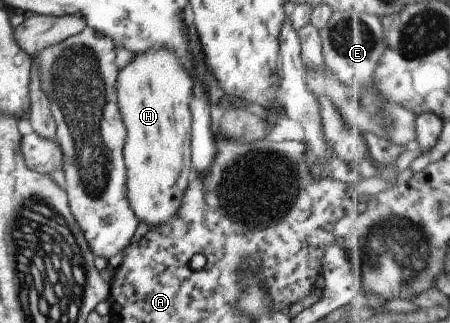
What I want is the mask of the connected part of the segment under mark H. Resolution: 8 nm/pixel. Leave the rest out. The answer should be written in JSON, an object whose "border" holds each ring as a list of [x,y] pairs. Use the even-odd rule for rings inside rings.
{"border":[[[160,45],[147,52],[134,54],[132,61],[119,70],[115,85],[118,109],[127,129],[127,140],[123,147],[127,169],[127,199],[136,217],[147,223],[144,225],[151,225],[151,229],[162,228],[175,216],[182,203],[184,190],[194,175],[191,160],[192,112],[189,104],[195,83],[176,55],[177,53],[160,48]]]}

